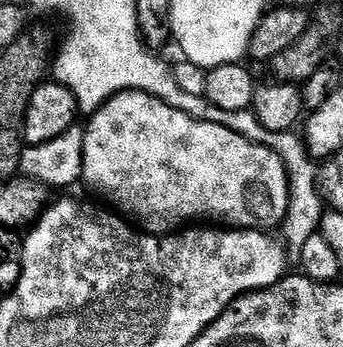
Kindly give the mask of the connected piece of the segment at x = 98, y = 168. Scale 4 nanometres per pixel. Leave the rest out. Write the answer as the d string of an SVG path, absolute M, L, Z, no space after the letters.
M130 90L113 95L96 113L88 117L87 122L89 124L84 125L85 145L83 146L83 166L81 167L84 183L89 183L99 195L106 196L114 204L112 207L118 213L124 214L126 217L133 216L132 223L138 229L149 234L173 234L182 226L188 225L185 224L188 220L195 220L199 216L225 216L226 222L229 223L226 225L237 230L273 230L281 224L288 208L289 178L285 172L284 162L269 147L249 141L221 124L197 121L195 118L165 105L158 96L150 96L143 91Z

